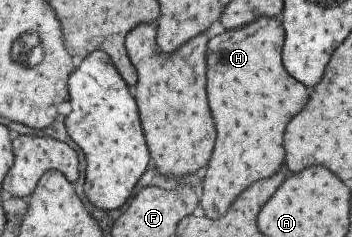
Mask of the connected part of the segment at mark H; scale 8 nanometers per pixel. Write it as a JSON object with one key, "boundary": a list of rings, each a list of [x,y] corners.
{"boundary":[[[258,17],[242,29],[224,31],[212,37],[206,45],[206,95],[212,121],[216,127],[216,141],[212,155],[208,159],[200,207],[208,219],[218,219],[228,209],[232,199],[250,183],[270,177],[282,163],[282,133],[286,123],[294,113],[302,109],[308,99],[308,91],[302,83],[294,81],[282,67],[280,47],[282,47],[282,24],[269,17]]]}

